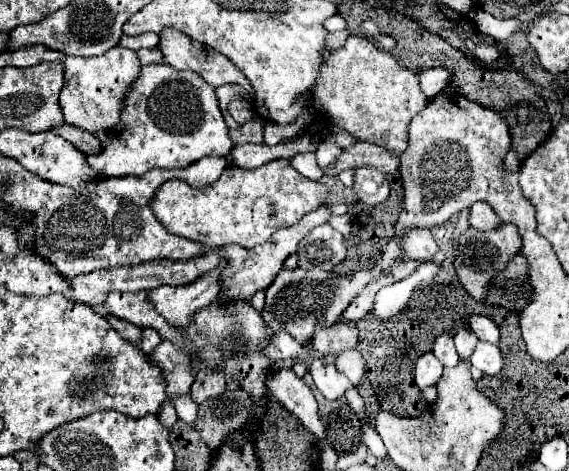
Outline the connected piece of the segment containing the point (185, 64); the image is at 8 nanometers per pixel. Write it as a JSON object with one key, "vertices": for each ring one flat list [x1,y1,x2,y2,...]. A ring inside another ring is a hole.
{"vertices":[[164,28,160,34,160,52,164,54,164,64,174,66,176,70,194,70,198,72,208,84,212,86,222,86,222,84,240,84,244,88,244,96,248,102,252,102,252,88,248,86,248,80,240,74,240,70,236,70,236,66,232,66,232,62,228,58,224,58,222,54,218,54,216,50,212,50,210,46,204,46,196,40,192,40,188,34,176,30,176,28]]}

